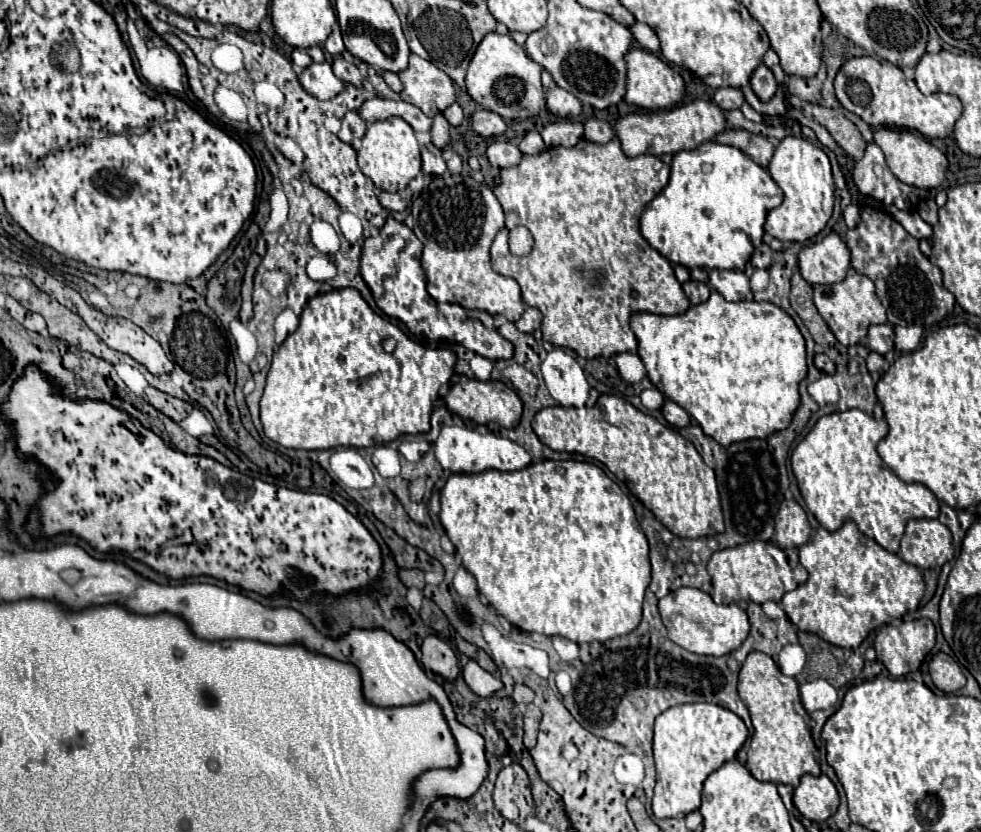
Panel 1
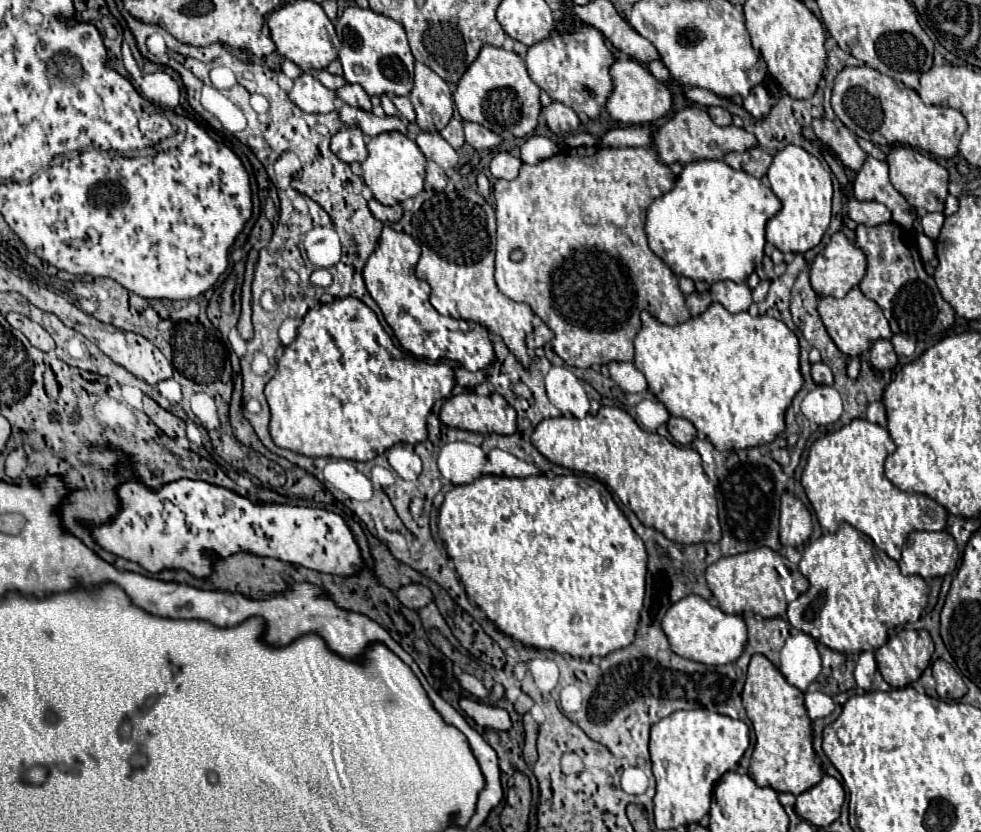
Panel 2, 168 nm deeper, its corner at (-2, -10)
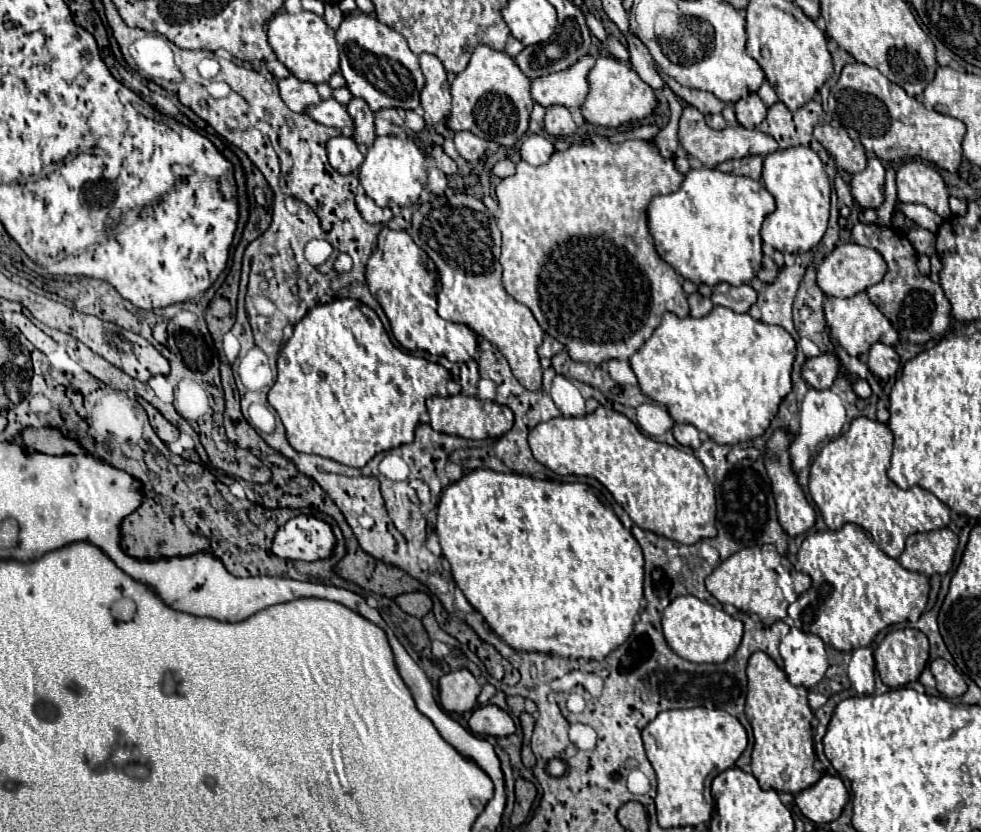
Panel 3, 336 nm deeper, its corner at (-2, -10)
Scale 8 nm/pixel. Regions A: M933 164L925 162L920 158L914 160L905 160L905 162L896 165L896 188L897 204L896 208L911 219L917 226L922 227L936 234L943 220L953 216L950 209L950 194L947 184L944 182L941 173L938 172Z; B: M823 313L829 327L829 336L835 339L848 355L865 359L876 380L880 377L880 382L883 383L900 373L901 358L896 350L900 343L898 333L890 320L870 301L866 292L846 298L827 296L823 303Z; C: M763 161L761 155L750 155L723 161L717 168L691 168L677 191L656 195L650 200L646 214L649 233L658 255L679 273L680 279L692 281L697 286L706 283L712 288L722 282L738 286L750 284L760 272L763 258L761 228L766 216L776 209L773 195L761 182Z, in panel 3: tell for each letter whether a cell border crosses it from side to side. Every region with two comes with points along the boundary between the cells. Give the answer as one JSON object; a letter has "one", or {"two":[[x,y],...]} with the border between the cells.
{"A":{"two":[[897,203],[914,202],[925,205],[943,219]]},"B":{"two":[[895,347],[877,341],[868,350],[865,359]]},"C":{"two":[[717,168],[725,172],[732,172],[760,180]]}}

